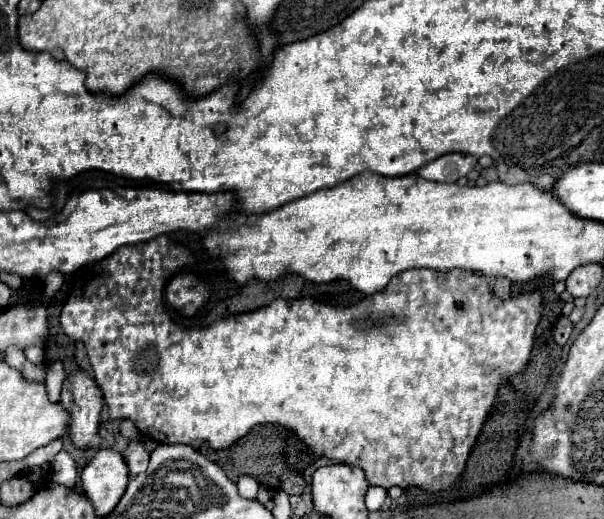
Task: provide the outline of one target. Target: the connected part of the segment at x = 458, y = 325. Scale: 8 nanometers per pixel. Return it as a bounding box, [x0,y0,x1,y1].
[60,235,542,491]

